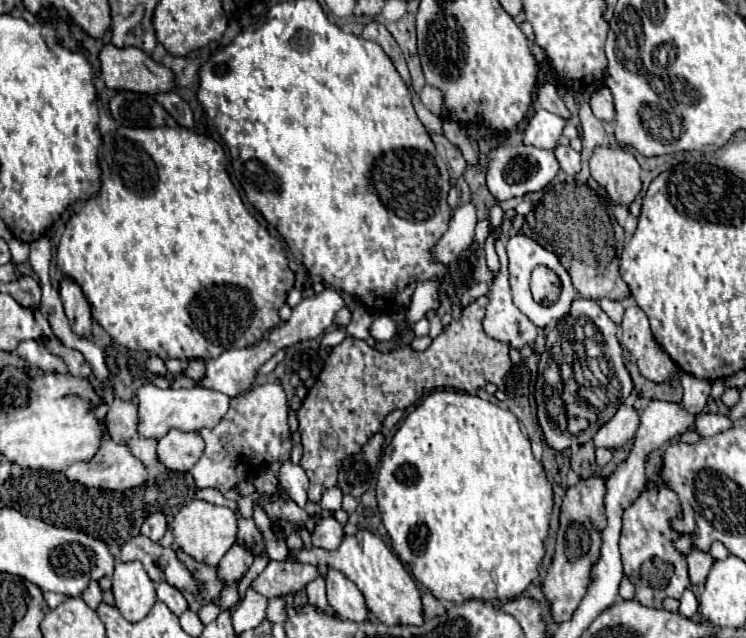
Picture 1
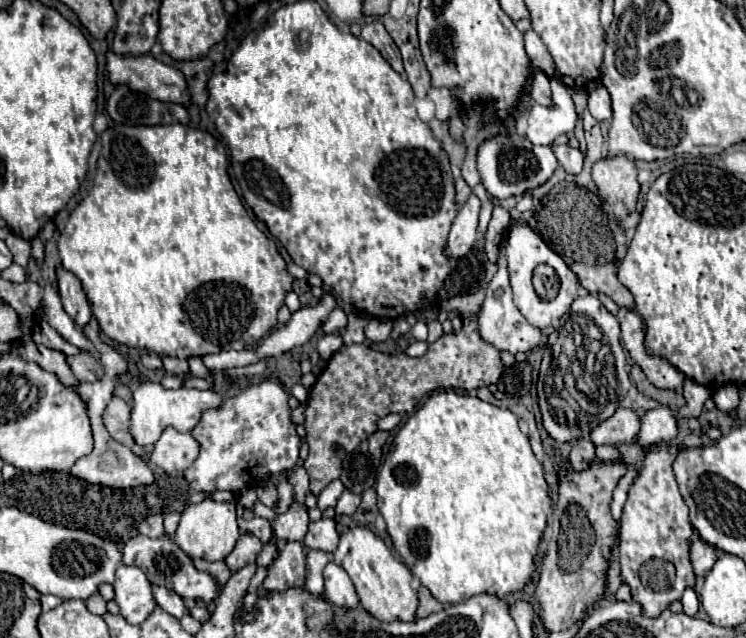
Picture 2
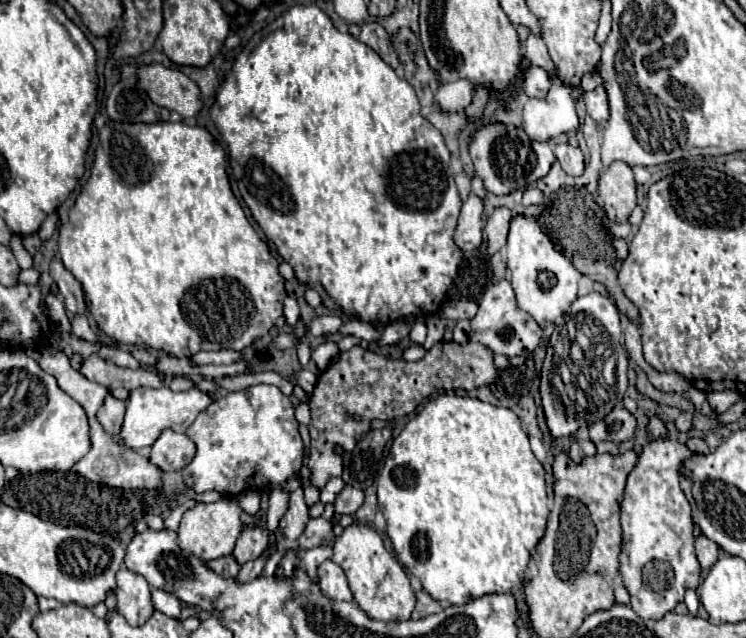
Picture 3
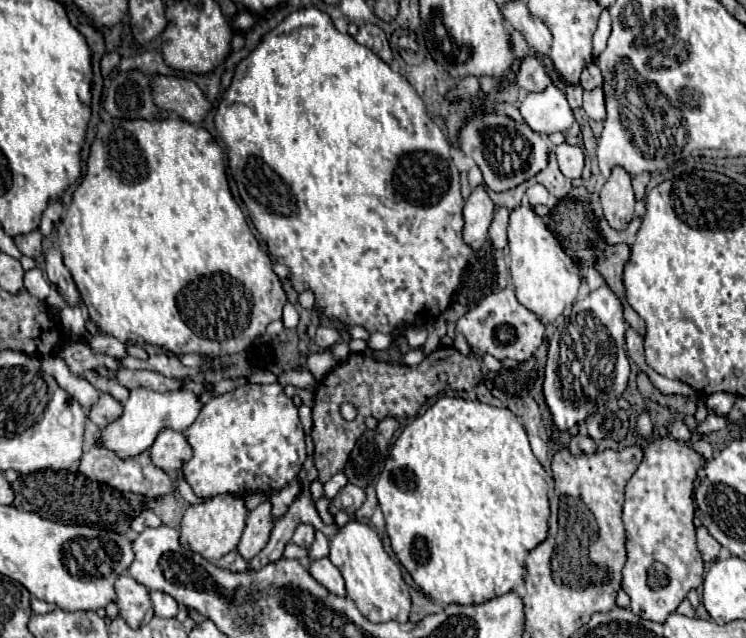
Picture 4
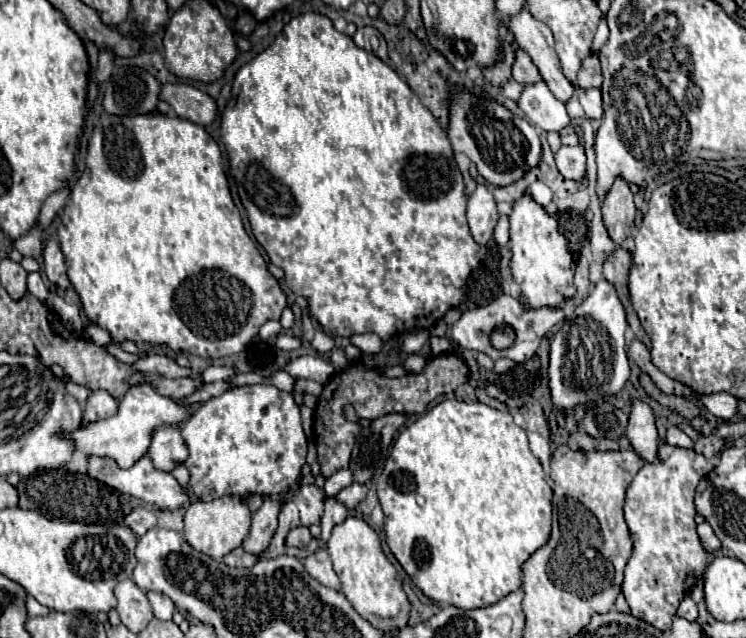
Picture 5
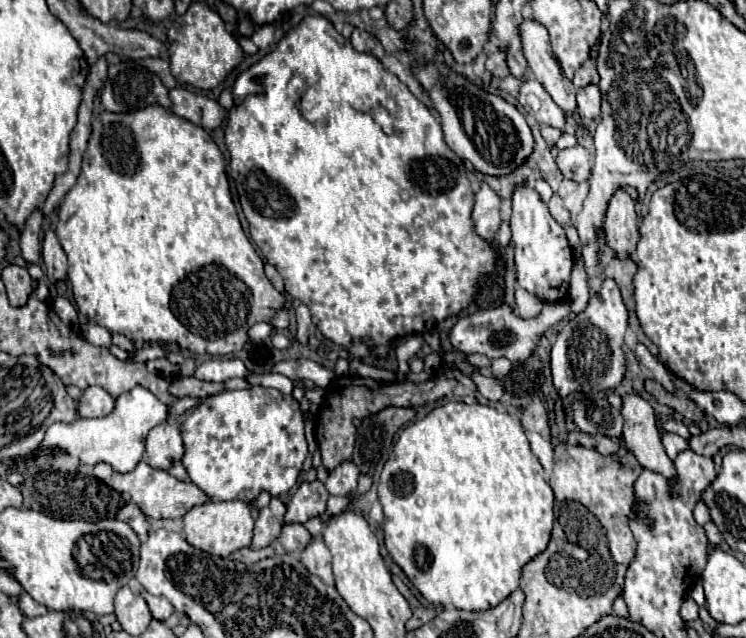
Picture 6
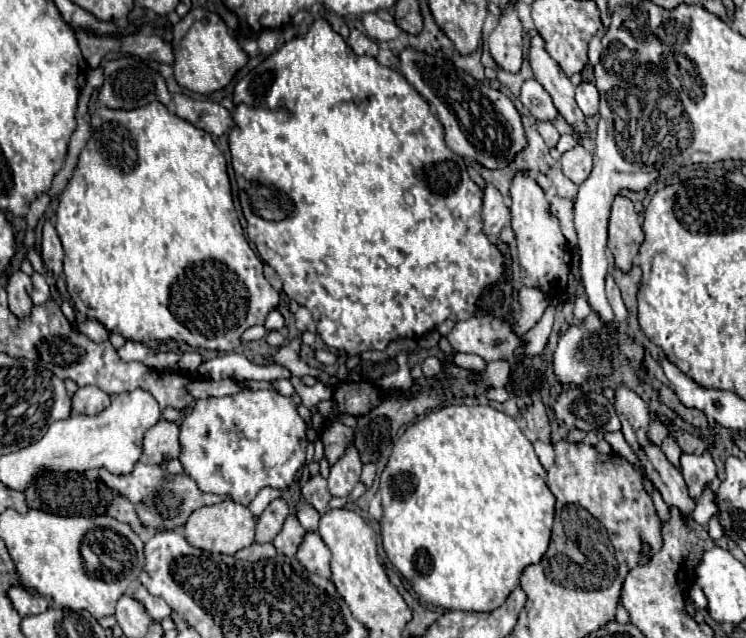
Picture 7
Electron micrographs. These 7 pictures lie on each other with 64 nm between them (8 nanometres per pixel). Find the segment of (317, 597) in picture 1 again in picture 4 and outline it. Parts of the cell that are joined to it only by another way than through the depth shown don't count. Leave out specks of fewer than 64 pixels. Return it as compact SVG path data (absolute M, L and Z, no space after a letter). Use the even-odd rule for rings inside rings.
M316 530L316 536L314 536L314 542L312 542L312 550L310 550L310 558L322 558L328 554L328 540L322 532Z

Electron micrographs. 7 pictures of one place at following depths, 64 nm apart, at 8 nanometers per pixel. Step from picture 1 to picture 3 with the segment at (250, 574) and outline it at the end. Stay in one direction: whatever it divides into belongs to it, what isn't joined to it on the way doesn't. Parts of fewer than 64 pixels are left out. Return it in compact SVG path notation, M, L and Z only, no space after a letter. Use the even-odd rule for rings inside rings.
M276 488L270 492L268 496L268 514L266 514L266 526L270 530L270 544L274 542L274 530L278 526L278 522L282 520L282 516L288 510L290 502L290 494L284 488Z

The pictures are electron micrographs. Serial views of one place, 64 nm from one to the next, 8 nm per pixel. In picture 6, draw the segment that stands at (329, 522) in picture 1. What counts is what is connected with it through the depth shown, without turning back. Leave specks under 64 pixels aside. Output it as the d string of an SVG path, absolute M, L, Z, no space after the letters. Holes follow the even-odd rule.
M288 522L288 524L284 524L278 542L282 544L282 548L284 548L288 554L296 554L296 552L300 552L300 550L306 548L306 542L310 542L310 538L312 538L312 536L308 534L308 530L306 530L302 524Z

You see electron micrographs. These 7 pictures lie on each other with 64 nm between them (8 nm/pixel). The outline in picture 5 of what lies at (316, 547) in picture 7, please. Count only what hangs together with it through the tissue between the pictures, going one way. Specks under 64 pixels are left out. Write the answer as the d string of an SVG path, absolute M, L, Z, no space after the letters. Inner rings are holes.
M320 544L312 554L308 554L304 560L304 566L306 566L306 572L316 578L320 584L328 586L328 588L334 588L334 590L340 590L340 582L338 582L338 576L336 572L332 570L332 562L330 562L330 554L326 550L324 544Z

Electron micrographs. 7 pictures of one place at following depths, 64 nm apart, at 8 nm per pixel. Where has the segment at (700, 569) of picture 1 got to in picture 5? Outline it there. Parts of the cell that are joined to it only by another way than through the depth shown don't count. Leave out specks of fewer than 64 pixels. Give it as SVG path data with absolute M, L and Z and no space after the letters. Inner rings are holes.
M702 522L700 526L698 526L698 534L700 534L700 538L702 538L702 544L704 544L704 548L708 550L708 552L716 552L716 550L720 550L720 540L718 540L718 536L714 534L714 530L712 530L712 526L708 524L708 522Z

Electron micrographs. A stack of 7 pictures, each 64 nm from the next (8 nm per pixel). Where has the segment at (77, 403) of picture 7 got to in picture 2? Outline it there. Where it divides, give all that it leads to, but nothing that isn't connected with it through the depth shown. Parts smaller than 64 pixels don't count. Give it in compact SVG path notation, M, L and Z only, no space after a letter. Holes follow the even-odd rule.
M112 396L112 400L110 400L110 404L106 406L102 418L104 418L104 426L106 426L106 430L110 432L110 436L112 436L116 442L130 446L130 448L134 450L134 454L144 456L142 448L140 448L138 444L134 444L134 440L130 438L130 432L128 432L130 406L128 406L122 398Z

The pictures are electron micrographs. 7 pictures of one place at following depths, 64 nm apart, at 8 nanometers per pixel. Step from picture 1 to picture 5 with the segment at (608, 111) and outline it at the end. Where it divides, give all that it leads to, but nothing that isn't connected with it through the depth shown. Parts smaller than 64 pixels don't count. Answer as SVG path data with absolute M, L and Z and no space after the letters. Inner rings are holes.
M588 88L588 90L578 90L580 104L590 120L600 120L602 118L602 96L600 88Z

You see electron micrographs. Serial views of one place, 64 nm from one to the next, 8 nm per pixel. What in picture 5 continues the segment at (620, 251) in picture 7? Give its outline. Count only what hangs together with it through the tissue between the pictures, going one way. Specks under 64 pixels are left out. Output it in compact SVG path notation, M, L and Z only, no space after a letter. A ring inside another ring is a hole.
M618 178L610 188L610 194L606 194L602 202L604 226L616 246L622 246L626 238L632 236L634 216L636 216L636 206L632 200L632 192L628 184L622 178Z

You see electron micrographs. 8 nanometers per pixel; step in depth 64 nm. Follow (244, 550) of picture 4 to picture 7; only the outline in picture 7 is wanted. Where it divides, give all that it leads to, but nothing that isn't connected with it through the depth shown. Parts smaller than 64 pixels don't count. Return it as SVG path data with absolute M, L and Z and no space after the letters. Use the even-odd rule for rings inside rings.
M276 498L268 504L256 524L256 542L272 542L278 530L282 530L286 518L290 516L290 506L284 498Z

